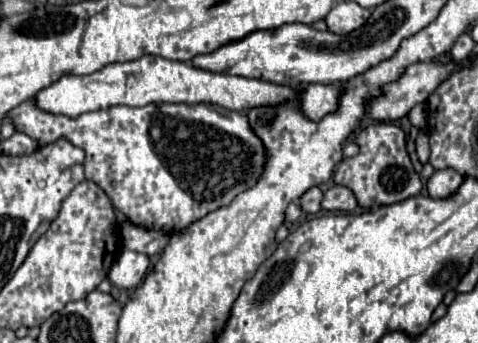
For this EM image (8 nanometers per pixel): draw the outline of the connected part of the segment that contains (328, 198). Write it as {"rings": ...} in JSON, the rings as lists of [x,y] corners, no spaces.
{"rings":[[[332,185],[322,199],[322,209],[328,211],[354,211],[356,205],[354,193],[344,185]]]}

